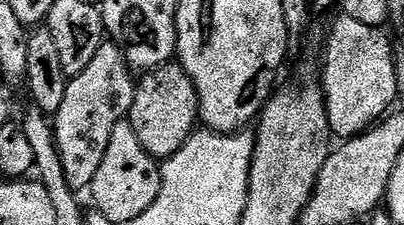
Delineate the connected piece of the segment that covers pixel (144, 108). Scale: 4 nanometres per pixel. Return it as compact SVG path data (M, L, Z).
M167 62L159 68L149 69L143 76L146 77L134 85L128 122L132 130L136 130L136 138L140 138L140 146L144 146L147 154L164 162L176 154L176 150L180 150L180 146L184 146L186 139L196 131L199 123L198 95L192 78L188 78L177 62Z

